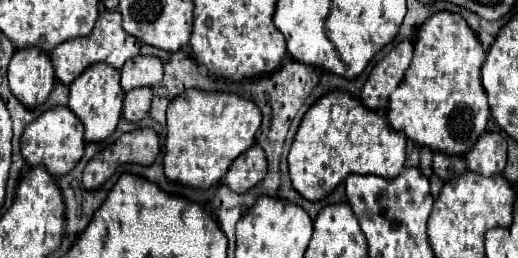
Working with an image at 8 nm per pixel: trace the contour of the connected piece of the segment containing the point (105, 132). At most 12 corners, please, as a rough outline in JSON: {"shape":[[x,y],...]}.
{"shape":[[95,63],[69,87],[85,141],[105,141],[123,111],[119,71]]}

